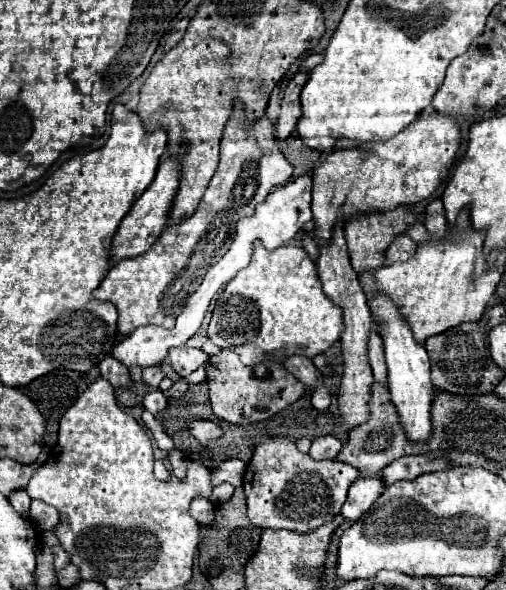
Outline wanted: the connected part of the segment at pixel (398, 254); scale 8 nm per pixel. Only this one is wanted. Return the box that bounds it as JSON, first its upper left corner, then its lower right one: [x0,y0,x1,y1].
[386,235,416,263]

